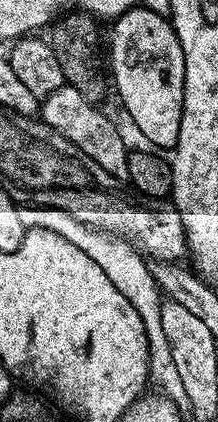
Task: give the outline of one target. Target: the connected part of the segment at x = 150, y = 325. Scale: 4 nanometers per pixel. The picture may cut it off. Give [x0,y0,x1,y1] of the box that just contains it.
[18,206,184,403]

